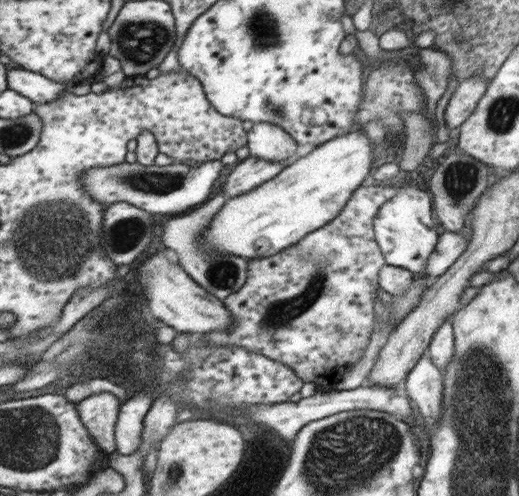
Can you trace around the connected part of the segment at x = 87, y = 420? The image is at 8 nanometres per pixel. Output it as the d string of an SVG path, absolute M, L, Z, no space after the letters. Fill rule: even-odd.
M100 392L76 402L81 422L95 445L108 455L115 453L114 429L120 405L119 398L109 392Z

